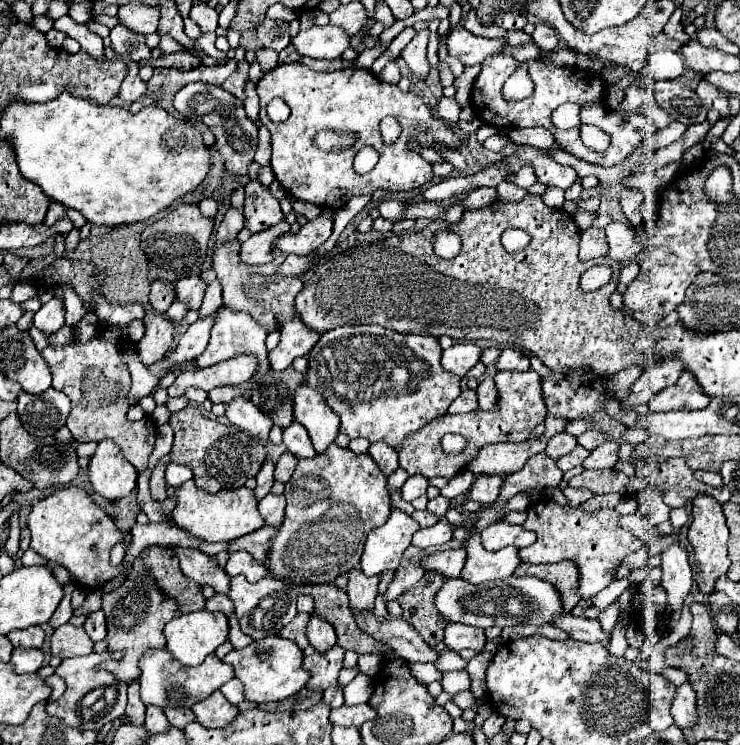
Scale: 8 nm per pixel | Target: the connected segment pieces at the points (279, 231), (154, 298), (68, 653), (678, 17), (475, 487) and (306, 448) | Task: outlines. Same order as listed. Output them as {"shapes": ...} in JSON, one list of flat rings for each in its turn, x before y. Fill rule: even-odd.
{"shapes":[[[285,220,266,231,260,231,260,233,254,233,250,235,248,241,242,243,242,249,240,249,240,259,248,265,262,265,262,263,270,263,274,257,272,257,272,245,276,243,276,239,284,233,290,231,290,225]],[[154,281,152,283,152,291,150,291,150,305,154,311,158,313,166,313,168,307,174,303,174,285,170,283,162,283,162,281]],[[62,625,52,633,52,655,66,659,66,657,78,657,78,655,90,655,94,643,86,635,84,627,76,625]],[[678,7,674,13,672,13,672,17,670,17,670,21,666,23,666,27,664,27,664,33,668,35,668,37,672,37,672,39,678,39,682,45,686,43,686,41,690,41,690,37,684,33,684,27,682,27,682,9]],[[480,475,470,487,470,499,480,503,482,507,492,505,500,493,502,481,504,481,502,475]],[[294,421,290,427,284,429,284,445,298,458,313,458,316,455,306,429,298,421]]]}

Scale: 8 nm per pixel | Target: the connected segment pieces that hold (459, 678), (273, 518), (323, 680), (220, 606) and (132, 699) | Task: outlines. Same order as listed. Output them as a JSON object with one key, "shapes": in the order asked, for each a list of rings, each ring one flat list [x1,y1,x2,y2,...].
{"shapes":[[[462,669,462,671,450,671,450,673,444,673,442,687,444,687,444,691,446,691,446,693,450,693,450,695,456,695,458,691,470,689,468,673,466,673,464,669]],[[268,493,260,503,258,503,258,511,260,515,266,519,268,525,272,527,280,527,282,519,284,519,284,507,286,507,286,501,282,495,274,495,274,493]],[[340,645,330,649,326,655,314,653,314,655,306,657,304,669,310,673,306,689,324,691,328,687,336,687,338,673,342,669,342,659,344,659,344,649]],[[214,595,212,599,206,601,206,609,208,611,222,611,224,615,232,615,234,613,234,603,230,603,228,595]],[[134,681,132,685,128,685,128,705,126,705,126,713,124,717,128,717,128,721,132,725,144,725,144,711,146,711,146,705,142,703,140,699,140,693,138,693,138,681]]]}

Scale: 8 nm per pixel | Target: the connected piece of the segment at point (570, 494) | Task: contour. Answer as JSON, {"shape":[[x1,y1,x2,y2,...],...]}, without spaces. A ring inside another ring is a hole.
{"shape":[[566,487,564,489,564,495,566,495,566,499,570,501,572,507,578,507,586,499,590,499,594,493,588,491,588,489,572,489,572,487]]}

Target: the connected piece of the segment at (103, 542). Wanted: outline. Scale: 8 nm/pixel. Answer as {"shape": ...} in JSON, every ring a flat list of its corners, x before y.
{"shape":[[60,489,54,495,38,501,28,515,26,527,32,535,30,549,34,549,42,557,48,557,50,563,66,567,82,589,94,591,112,577,124,573,124,565,110,565,110,549,122,539,126,539,126,545,130,545,130,537,126,537,126,533,122,533,114,525,110,515,104,513,86,495,84,489]]}

